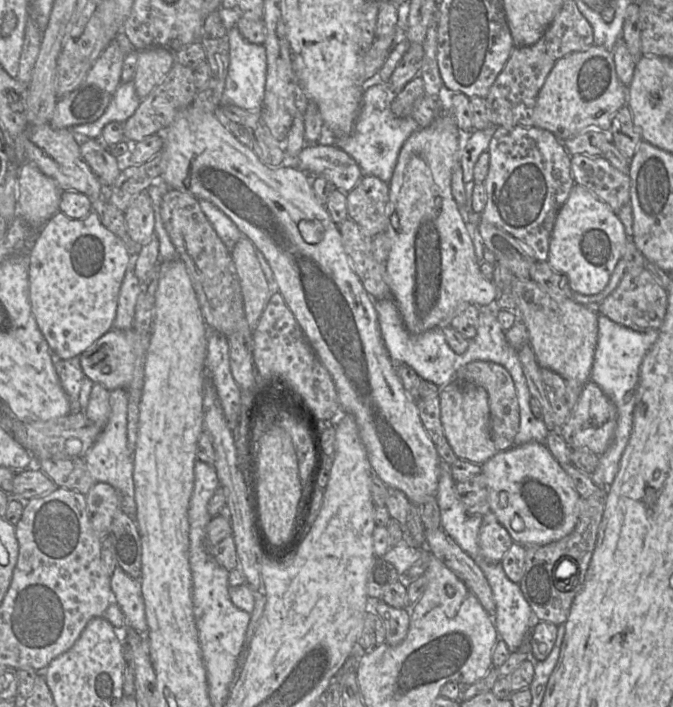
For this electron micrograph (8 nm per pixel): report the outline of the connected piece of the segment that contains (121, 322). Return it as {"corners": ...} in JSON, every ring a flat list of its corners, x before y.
{"corners":[[133,268,126,270,118,298,114,329,129,330,133,327,135,305,140,292,140,280,136,277]]}

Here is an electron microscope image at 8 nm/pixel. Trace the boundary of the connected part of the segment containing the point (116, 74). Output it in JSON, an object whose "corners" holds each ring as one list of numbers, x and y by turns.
{"corners":[[112,41,97,58,82,83,71,93,61,97,56,105,50,125,56,129,71,129,76,125,97,121,106,111,114,93,121,84,126,55,116,41]]}

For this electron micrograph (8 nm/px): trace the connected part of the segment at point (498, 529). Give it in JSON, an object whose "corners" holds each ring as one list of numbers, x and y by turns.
{"corners":[[490,511,482,517,478,542,481,553,486,560,501,563,513,540,494,513]]}

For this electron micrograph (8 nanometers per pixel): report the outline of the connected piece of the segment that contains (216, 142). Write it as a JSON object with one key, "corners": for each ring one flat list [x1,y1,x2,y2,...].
{"corners":[[192,104,181,111,166,130,162,133,156,134,162,134,164,138,164,148,163,151,159,153,162,154,163,158,163,173,161,174,160,179,162,179,170,189,191,194,197,199,204,199,214,204,235,223,241,233,265,256,273,271,279,292,300,325,309,344,333,379,341,411,350,413,355,417,359,436,366,449,373,473,378,475,388,488,395,488,402,491,412,504,418,505,424,498,436,496,439,480,439,463,441,460,436,450,436,445,428,436,421,422,417,401,414,400,404,389,401,379,397,374,396,364,390,358,384,345,381,337,377,311,374,306,375,300,372,299,364,289,359,277,355,273,349,257,344,251,338,225,332,220,325,204,322,204,317,199,312,186,307,181,306,172,295,166,270,168,264,165,251,148,241,144,235,136,221,124,214,113,204,112,202,109,194,107]]}

